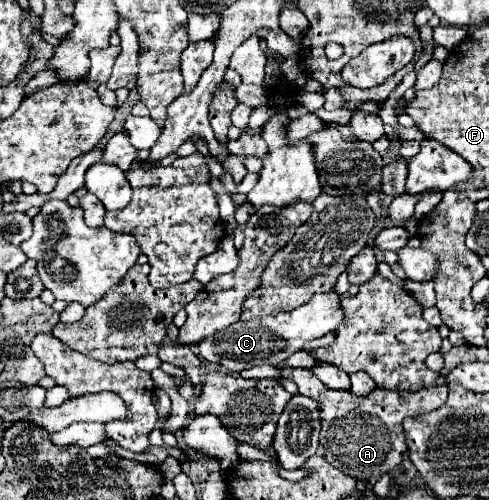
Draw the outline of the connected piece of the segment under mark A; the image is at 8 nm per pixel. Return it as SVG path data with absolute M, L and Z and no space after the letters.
M280 367L280 377L298 385L302 395L316 399L322 407L322 439L324 459L354 479L378 479L382 473L392 471L408 451L406 435L402 429L404 417L418 417L436 411L446 403L448 387L432 385L418 391L398 391L376 387L366 397L358 397L348 391L326 387L308 367Z

